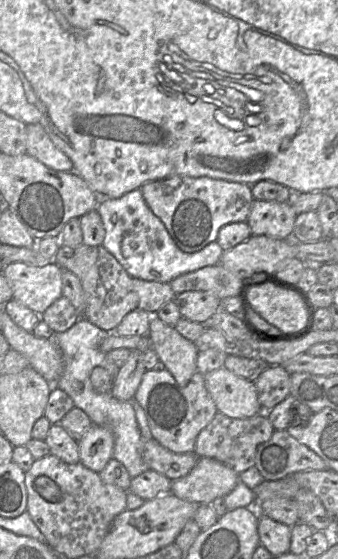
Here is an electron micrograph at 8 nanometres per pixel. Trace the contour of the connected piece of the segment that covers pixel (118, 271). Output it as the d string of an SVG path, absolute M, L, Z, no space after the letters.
M61 245L54 262L63 270L75 274L85 292L86 308L82 318L107 331L115 332L117 326L129 312L144 310L156 314L165 303L174 300L176 294L167 282L146 281L130 276L117 259L102 245L77 247Z

